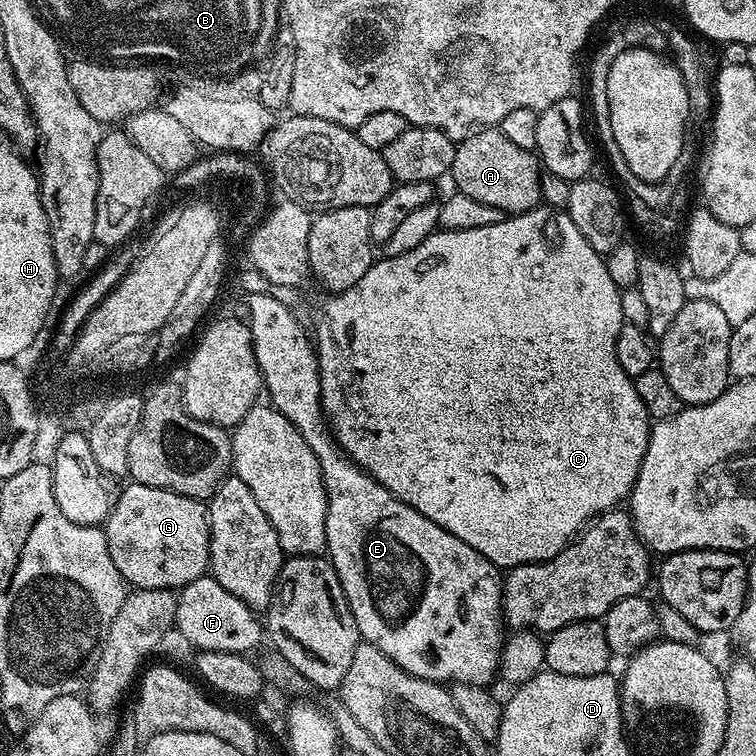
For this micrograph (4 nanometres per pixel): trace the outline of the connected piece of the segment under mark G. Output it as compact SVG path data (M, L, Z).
M128 482L115 497L112 512L102 525L110 558L125 585L179 590L209 571L208 509L201 501Z

